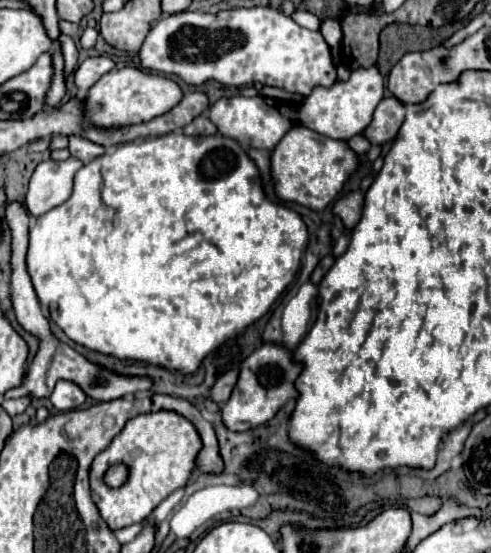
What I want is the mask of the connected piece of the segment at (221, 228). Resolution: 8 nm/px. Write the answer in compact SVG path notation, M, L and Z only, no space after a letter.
M165 133L153 139L139 139L131 143L117 145L115 151L103 153L101 157L85 163L75 175L73 195L59 207L53 207L45 215L37 217L29 231L29 251L27 251L27 271L31 275L33 287L39 301L49 307L51 319L63 329L63 333L93 351L113 355L117 359L143 361L157 367L171 367L173 373L193 373L201 361L227 339L241 335L251 323L261 319L275 299L293 281L301 265L301 255L309 245L307 225L301 215L283 203L273 203L261 185L259 169L255 161L247 155L235 139L223 135L209 137L189 137L183 133Z

